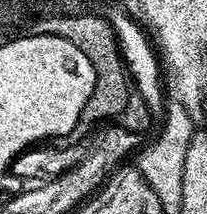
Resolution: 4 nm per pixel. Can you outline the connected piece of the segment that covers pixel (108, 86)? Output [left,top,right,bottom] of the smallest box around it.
[42,18,132,125]

